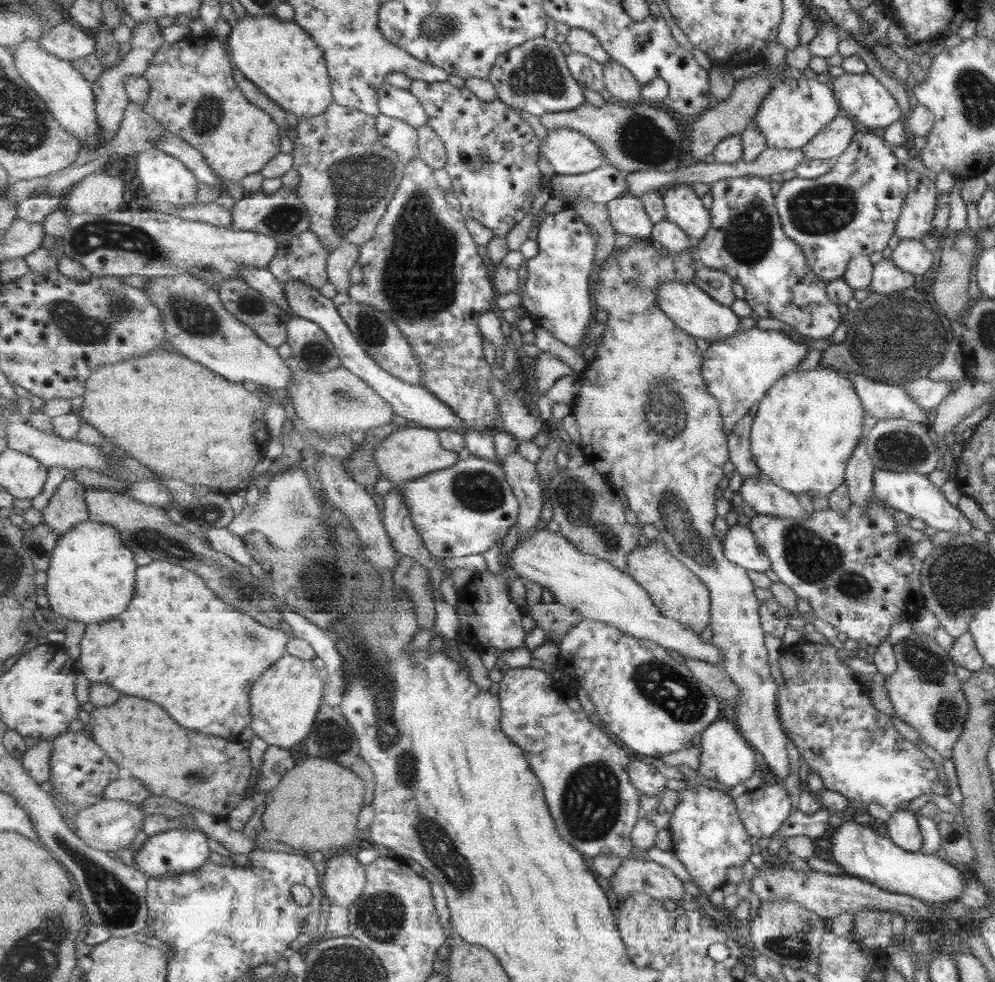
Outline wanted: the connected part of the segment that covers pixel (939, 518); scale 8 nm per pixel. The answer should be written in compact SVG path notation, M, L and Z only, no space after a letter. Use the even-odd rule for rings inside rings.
M874 469L872 474L872 494L882 505L900 510L911 516L911 518L919 518L919 520L925 522L926 526L931 526L935 530L952 532L954 536L969 535L969 530L972 527L969 521L957 507L953 507L943 497L939 487L935 487L927 479L926 475L920 475L913 471L898 473Z

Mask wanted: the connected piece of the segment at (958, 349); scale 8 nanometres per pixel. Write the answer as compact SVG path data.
M952 338L945 348L941 360L927 373L926 378L931 381L955 383L965 377L963 370L962 345Z

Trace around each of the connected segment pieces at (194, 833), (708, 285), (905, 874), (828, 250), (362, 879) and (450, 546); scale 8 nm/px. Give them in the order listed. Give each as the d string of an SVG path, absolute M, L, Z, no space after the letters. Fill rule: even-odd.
M183 824L181 828L148 837L140 851L135 853L134 861L143 872L146 872L147 876L151 877L163 878L168 875L190 873L191 870L197 870L209 861L214 848L209 845L207 837L208 835L203 830L199 831L199 828L192 830Z
M698 264L693 283L698 285L703 292L708 293L719 304L730 305L735 299L731 293L732 278L715 268L707 268Z
M843 820L829 837L830 851L833 860L845 871L851 875L866 881L873 886L882 888L887 892L906 894L913 898L927 902L927 904L943 904L960 898L964 889L962 871L946 860L939 860L935 855L923 854L917 852L907 852L898 846L895 846L887 837L880 835L861 823L855 823L852 820Z
M875 131L855 132L845 151L836 157L830 172L817 179L791 178L780 181L781 187L774 195L774 205L783 233L795 242L810 264L810 269L823 282L843 276L850 258L882 251L894 234L903 199L908 191L903 162L893 155Z
M328 856L322 888L326 901L350 909L367 886L366 865L356 856Z
M465 453L453 467L433 471L402 485L402 495L410 508L423 542L435 557L455 558L481 554L503 540L520 515L520 502L506 479L504 467Z

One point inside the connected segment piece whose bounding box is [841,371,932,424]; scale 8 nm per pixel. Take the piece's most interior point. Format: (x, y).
(879, 401)

